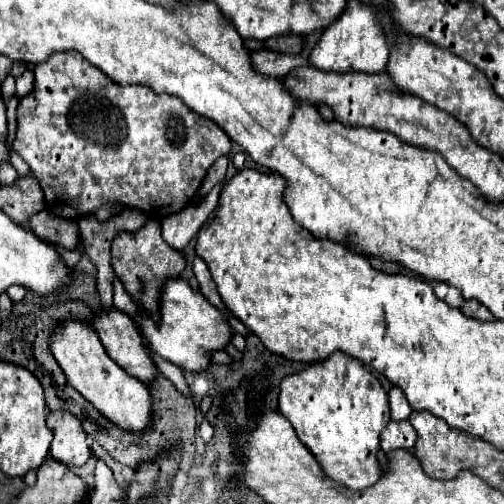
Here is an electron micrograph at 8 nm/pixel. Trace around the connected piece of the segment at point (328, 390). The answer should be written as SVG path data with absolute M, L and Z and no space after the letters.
M336 351L328 359L312 363L304 371L286 377L278 395L278 409L292 423L298 439L312 451L328 477L332 477L340 485L346 485L348 489L366 489L380 479L382 469L378 463L378 437L380 431L390 423L388 395L382 389L380 381L358 359Z

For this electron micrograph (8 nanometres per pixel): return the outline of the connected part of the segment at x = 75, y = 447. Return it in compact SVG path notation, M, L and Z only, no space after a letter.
M50 411L48 415L48 427L54 433L50 455L68 465L68 467L80 467L90 457L90 447L86 443L86 431L76 415L70 411Z

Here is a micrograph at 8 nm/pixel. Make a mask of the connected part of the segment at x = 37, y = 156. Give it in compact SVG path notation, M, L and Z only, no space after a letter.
M74 51L54 53L52 57L48 57L48 61L44 61L42 65L36 65L34 73L36 73L34 89L30 95L20 99L20 105L18 105L18 131L16 131L16 139L14 139L12 149L28 163L30 171L38 177L42 191L44 191L46 209L48 209L48 213L54 213L56 217L70 217L70 219L86 217L86 215L92 215L94 211L98 211L100 207L104 207L108 203L118 203L118 205L126 205L132 209L140 209L146 215L166 217L166 215L178 213L192 203L192 199L194 199L198 187L202 185L202 179L204 179L206 171L210 169L210 165L218 157L230 153L230 145L232 145L230 137L214 121L200 117L194 111L186 109L186 105L182 105L182 101L178 97L156 95L156 93L152 93L152 89L148 89L144 85L116 85L100 69L94 69L94 65L90 65L80 53L74 53Z

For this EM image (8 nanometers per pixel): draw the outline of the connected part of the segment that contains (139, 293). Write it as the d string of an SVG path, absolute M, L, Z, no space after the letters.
M148 221L142 229L136 233L118 233L112 241L112 267L116 277L122 281L128 295L132 295L134 301L146 309L146 313L158 313L160 305L160 293L164 289L166 279L178 279L186 261L182 253L174 251L164 239L160 231L160 223Z

